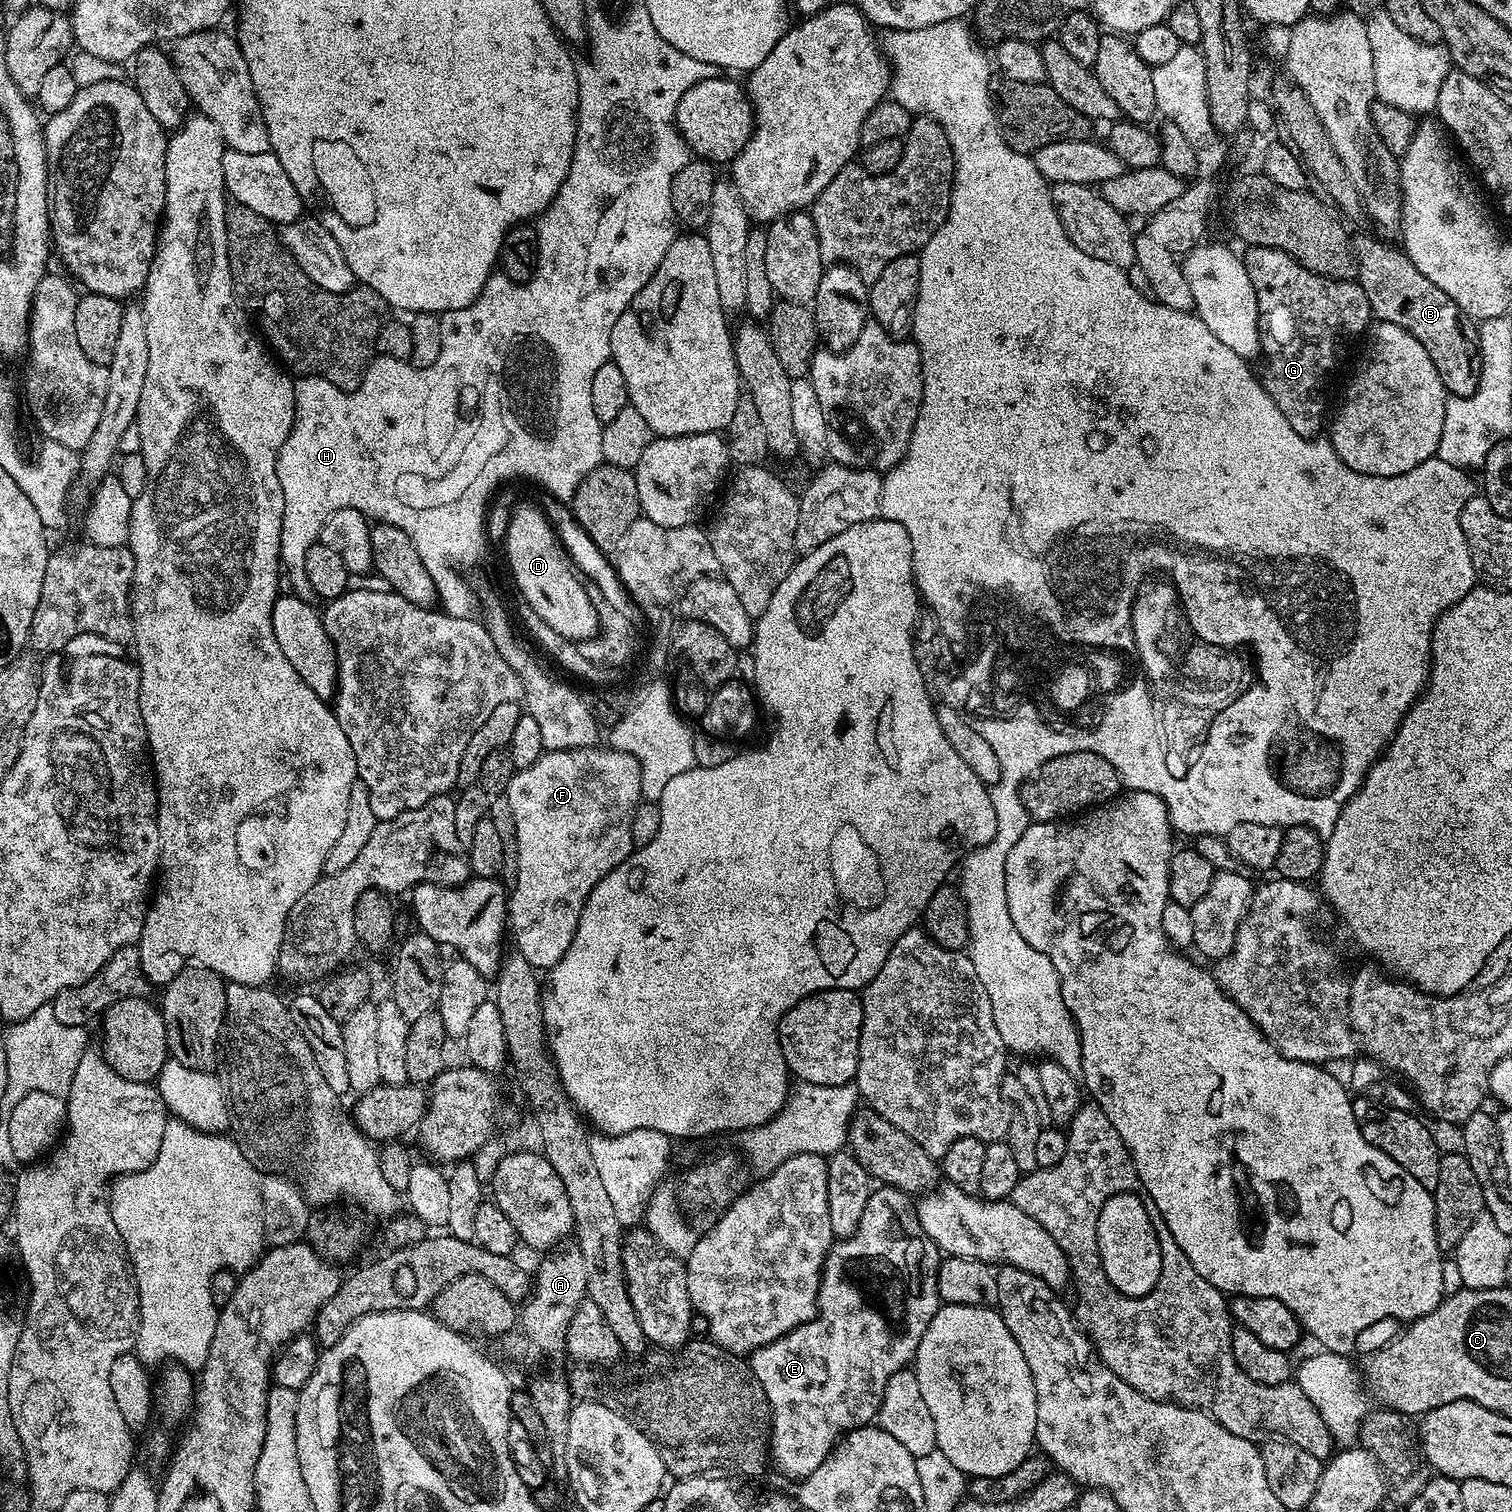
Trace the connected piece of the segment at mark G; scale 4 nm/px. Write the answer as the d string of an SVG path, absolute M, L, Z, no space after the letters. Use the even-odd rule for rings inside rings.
M1255 246L1247 249L1248 253L1243 253L1242 259L1246 266L1246 274L1250 274L1250 282L1254 282L1254 294L1258 298L1258 314L1260 315L1260 350L1262 353L1262 361L1264 360L1264 376L1262 372L1262 383L1264 388L1270 394L1270 398L1274 398L1274 402L1278 406L1278 410L1282 410L1282 414L1286 414L1286 422L1290 422L1290 426L1294 426L1294 430L1298 430L1298 434L1312 438L1317 435L1316 432L1320 427L1325 427L1326 416L1324 420L1324 411L1328 408L1328 379L1336 372L1336 367L1340 364L1340 355L1344 352L1344 347L1351 340L1356 340L1365 335L1369 331L1370 325L1373 323L1372 307L1366 298L1366 294L1362 290L1362 286L1355 280L1335 280L1329 276L1322 274L1314 274L1310 270L1306 270L1306 266L1302 266L1288 252L1280 252L1277 248L1258 248Z

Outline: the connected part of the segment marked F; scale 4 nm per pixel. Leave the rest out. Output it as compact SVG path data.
M610 746L600 747L545 751L532 766L517 769L505 792L514 814L518 860L518 878L508 899L510 934L516 951L537 970L550 970L561 960L573 941L590 890L635 847L631 823L642 800L640 760Z

